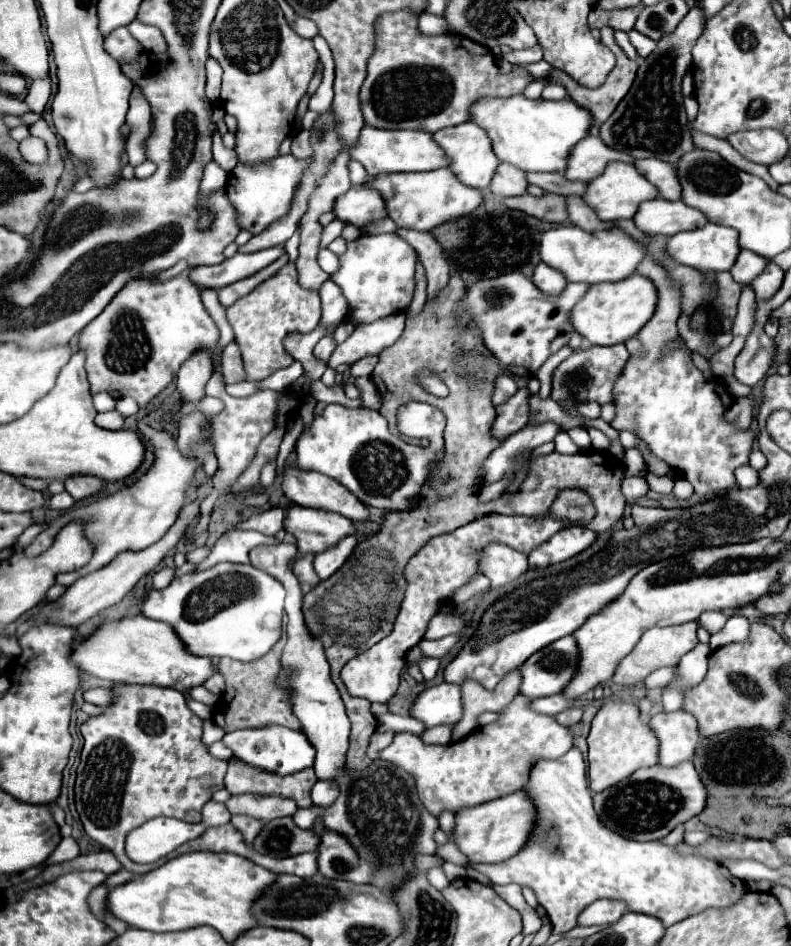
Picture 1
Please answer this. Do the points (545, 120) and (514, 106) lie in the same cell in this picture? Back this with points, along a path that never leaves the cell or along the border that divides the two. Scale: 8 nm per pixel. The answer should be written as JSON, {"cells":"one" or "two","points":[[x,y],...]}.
{"cells":"one","points":[[521,117]]}

